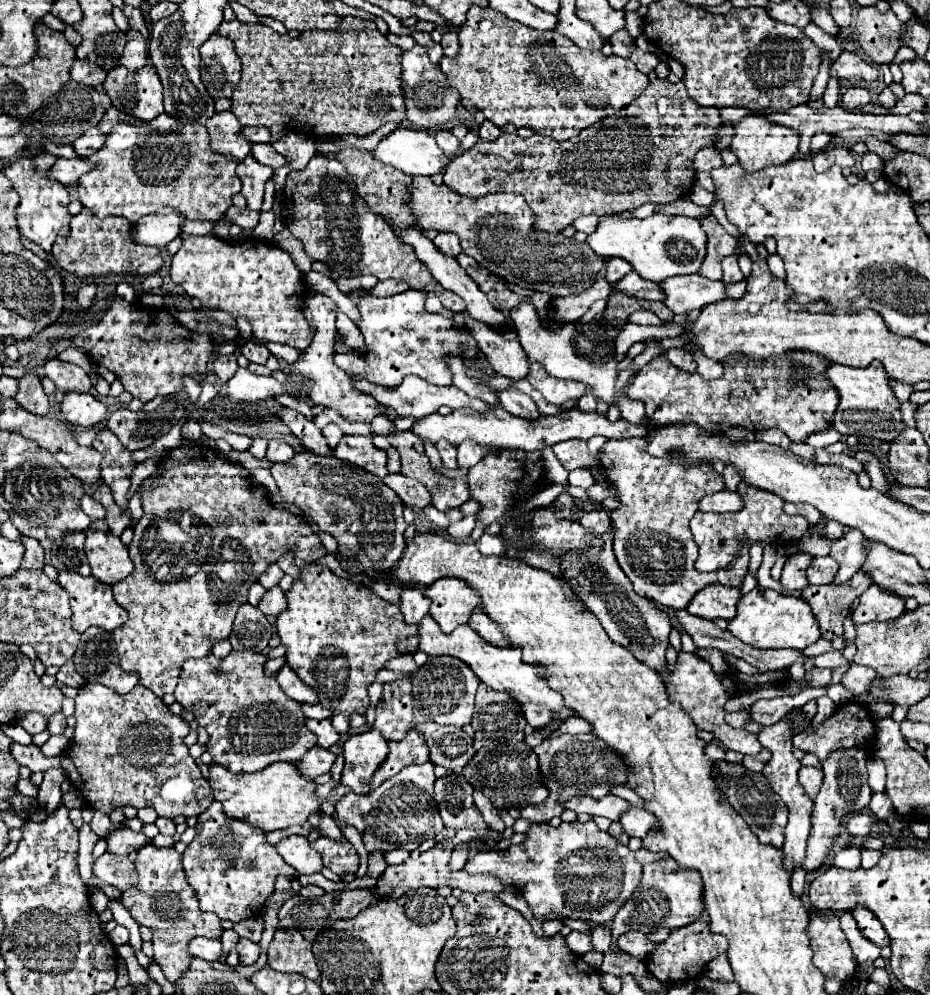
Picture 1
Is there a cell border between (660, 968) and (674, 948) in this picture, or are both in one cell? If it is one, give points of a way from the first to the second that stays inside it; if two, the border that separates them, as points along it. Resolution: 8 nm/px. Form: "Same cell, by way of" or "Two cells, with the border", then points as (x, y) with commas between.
Same cell, by way of (665, 954), (665, 948)

